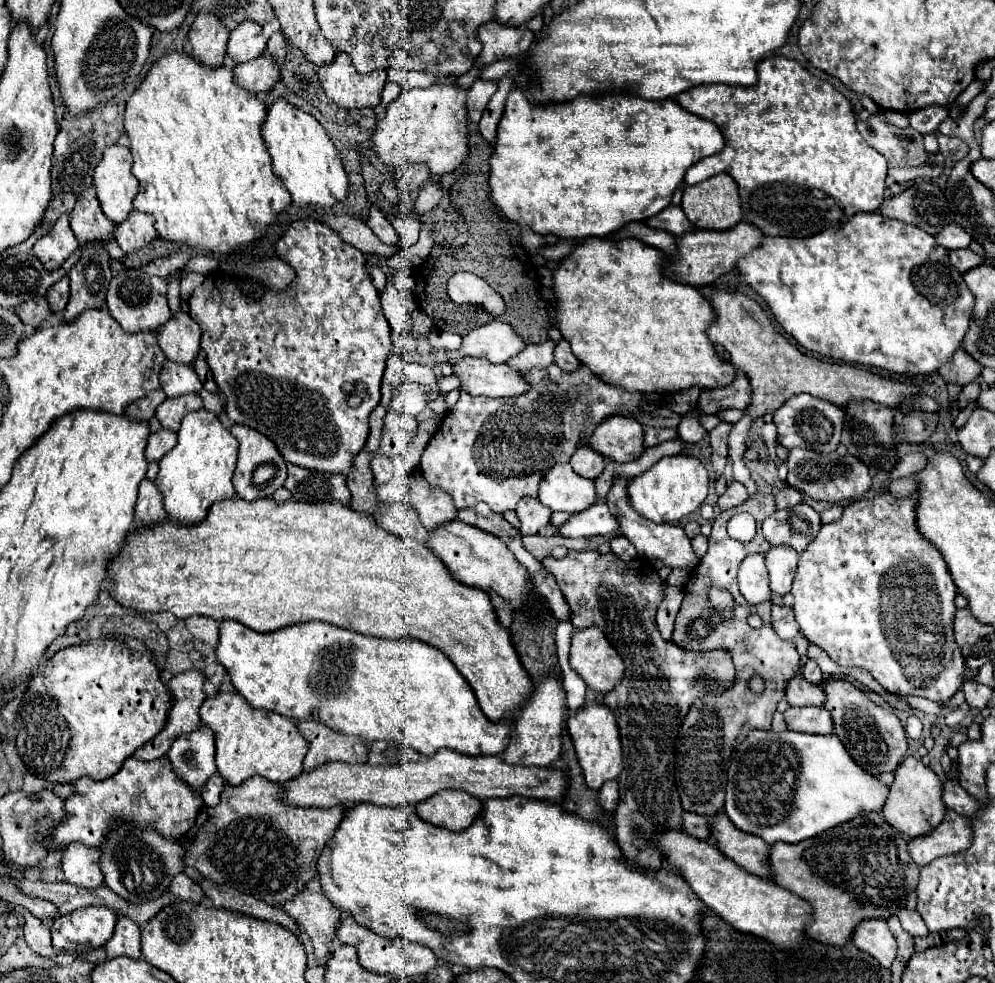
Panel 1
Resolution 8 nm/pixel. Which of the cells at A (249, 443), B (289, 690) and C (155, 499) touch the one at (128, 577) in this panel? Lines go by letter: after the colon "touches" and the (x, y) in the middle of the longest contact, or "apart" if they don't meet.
A: touches (252, 499)
B: touches (381, 638)
C: touches (151, 524)

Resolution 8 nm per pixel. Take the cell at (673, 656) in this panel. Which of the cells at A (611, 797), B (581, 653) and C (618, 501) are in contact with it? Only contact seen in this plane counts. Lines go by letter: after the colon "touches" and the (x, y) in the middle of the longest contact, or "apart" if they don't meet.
A: touches (618, 795)
B: touches (612, 646)
C: touches (645, 558)

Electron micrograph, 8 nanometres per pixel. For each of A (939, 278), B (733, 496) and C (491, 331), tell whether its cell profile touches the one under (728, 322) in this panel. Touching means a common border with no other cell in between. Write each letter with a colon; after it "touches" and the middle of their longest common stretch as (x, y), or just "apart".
A: touches (831, 359)
B: touches (743, 485)
C: apart

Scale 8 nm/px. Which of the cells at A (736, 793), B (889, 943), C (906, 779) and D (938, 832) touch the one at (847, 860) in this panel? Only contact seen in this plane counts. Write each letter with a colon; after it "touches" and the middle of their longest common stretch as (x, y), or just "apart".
A: touches (825, 830)
B: touches (865, 920)
C: touches (893, 826)
D: touches (910, 855)

